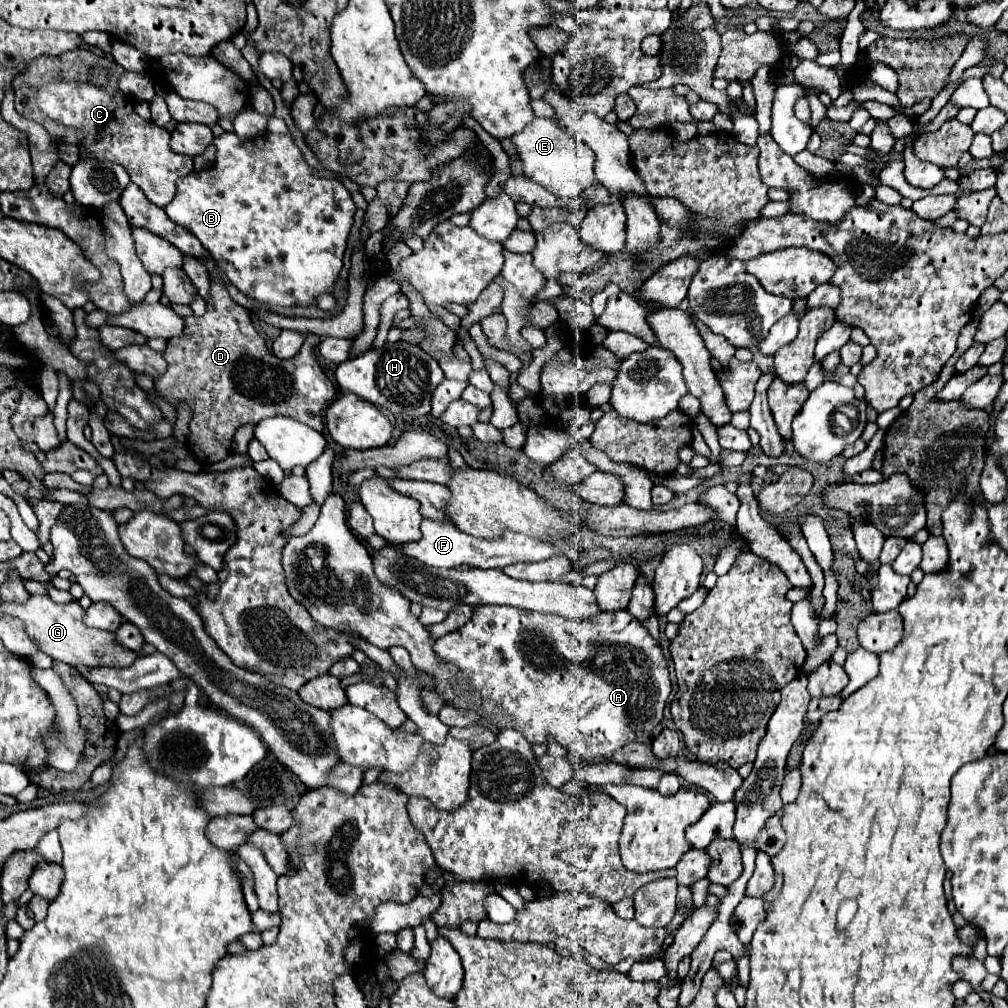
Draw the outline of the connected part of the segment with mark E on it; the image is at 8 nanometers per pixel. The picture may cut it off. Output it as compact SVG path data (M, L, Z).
M534 118L522 132L512 136L512 142L522 160L522 174L560 198L578 198L596 180L592 170L594 152L584 142L578 142L574 134L562 130L556 118Z

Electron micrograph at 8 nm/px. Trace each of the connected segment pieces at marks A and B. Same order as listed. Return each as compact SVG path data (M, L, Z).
M478 606L470 622L466 622L462 628L442 636L434 644L434 652L450 664L454 664L462 672L462 680L474 688L476 700L494 700L500 704L508 714L516 718L516 730L520 730L528 742L532 744L546 744L548 738L554 738L560 742L564 748L570 752L592 760L596 756L612 756L618 748L622 748L626 742L638 740L638 742L650 742L650 732L656 728L656 724L662 720L664 704L670 696L672 682L668 676L668 662L664 660L660 644L648 634L644 624L640 624L628 610L618 610L618 612L598 612L594 618L586 620L572 620L572 618L562 618L558 614L540 614L540 612L528 612L528 610L518 610L512 606Z
M224 132L222 136L218 136L214 140L216 144L216 162L212 168L206 168L202 172L192 172L186 178L178 180L178 192L174 196L174 200L164 208L168 218L184 228L188 228L200 242L202 246L212 254L212 258L218 262L218 266L224 270L226 278L246 296L262 300L264 304L270 306L316 306L314 298L322 292L332 292L334 284L338 280L338 274L342 270L342 258L344 258L344 250L346 250L346 240L350 234L350 228L354 224L354 212L356 212L356 204L350 196L350 192L344 188L344 184L336 178L320 178L312 166L308 166L308 162L304 160L302 150L296 146L292 134L274 134L274 132L264 132L256 138L238 138L234 132Z

